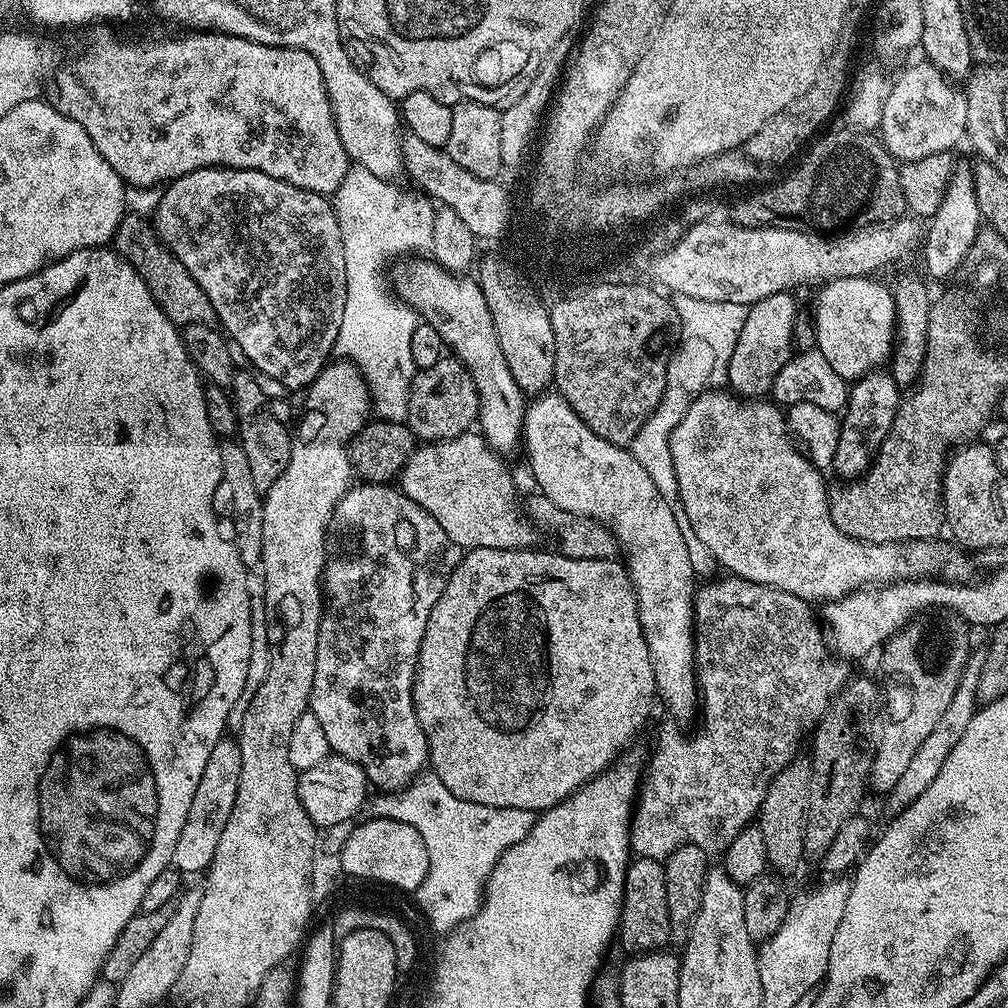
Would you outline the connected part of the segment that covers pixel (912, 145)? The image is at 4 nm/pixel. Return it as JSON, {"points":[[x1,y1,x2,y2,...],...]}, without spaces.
{"points":[[921,62,912,64,900,77,892,80,892,89,886,98,886,106,882,110,882,118,878,129,879,139,885,150,897,162,921,160,930,154,947,152,955,149,955,144,965,139,968,127,966,126,967,95,955,88,953,81,945,76,935,64]]}

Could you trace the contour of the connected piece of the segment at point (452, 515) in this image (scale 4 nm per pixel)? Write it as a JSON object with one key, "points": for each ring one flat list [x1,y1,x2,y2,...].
{"points":[[469,430,458,438,421,443,401,470,398,487,411,500,418,502,418,506,422,506,422,510,426,510,426,514,430,514,430,518,434,518,434,522,438,522,438,526,446,530,446,538,450,538,450,542,454,542,461,550,474,548,528,550,535,545,532,543,535,542,536,536,538,537,538,529,528,519,527,511,522,507,522,500,516,497,516,484,512,481,512,472,504,460,507,459,494,451,479,431]]}

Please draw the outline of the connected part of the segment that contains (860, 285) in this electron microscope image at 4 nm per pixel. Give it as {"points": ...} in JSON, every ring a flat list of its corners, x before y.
{"points":[[843,276,827,281,820,290,816,296,815,351,830,362,834,374,849,382,855,382,868,372,879,369,883,365,880,363,883,360,885,363,891,357,896,338,896,311,891,287,887,283,879,284,872,276]]}

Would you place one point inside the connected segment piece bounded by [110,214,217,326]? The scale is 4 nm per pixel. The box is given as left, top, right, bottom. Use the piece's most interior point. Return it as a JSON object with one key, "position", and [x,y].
{"position":[179,297]}

